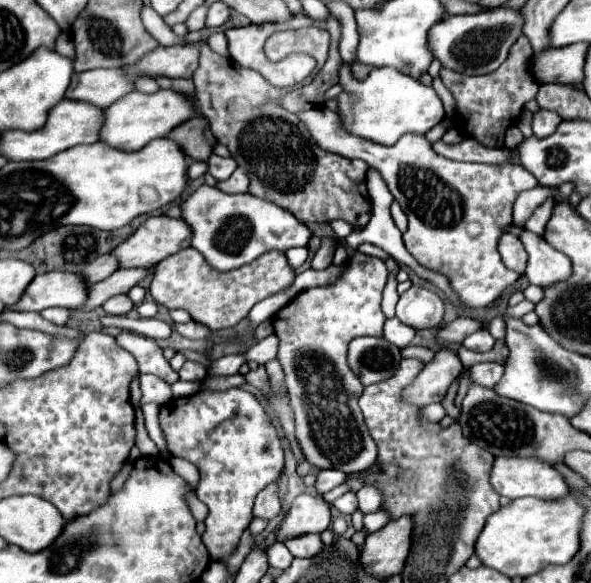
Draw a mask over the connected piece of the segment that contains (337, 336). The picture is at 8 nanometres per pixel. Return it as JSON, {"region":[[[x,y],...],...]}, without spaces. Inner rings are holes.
{"region":[[[355,253],[349,259],[349,269],[331,287],[313,287],[299,293],[273,317],[273,329],[279,337],[277,359],[285,371],[285,385],[295,411],[295,437],[303,447],[309,463],[319,469],[339,469],[343,473],[359,473],[369,469],[377,459],[377,447],[367,431],[357,399],[363,385],[347,367],[347,345],[353,337],[382,336],[385,315],[381,311],[381,293],[387,283],[387,267],[379,257]]]}

